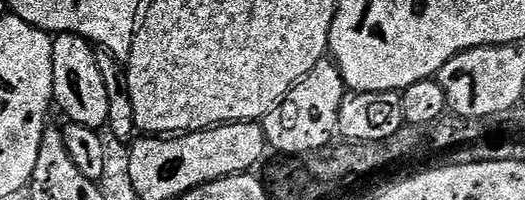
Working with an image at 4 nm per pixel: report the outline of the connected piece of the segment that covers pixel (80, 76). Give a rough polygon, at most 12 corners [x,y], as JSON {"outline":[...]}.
{"outline":[[52,40],[52,97],[71,122],[103,128],[110,97],[97,48]]}

